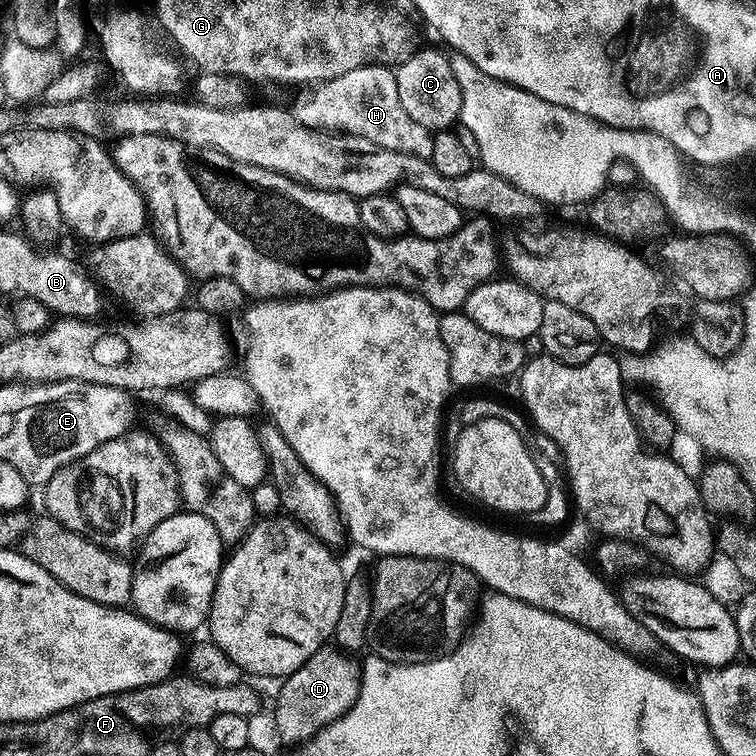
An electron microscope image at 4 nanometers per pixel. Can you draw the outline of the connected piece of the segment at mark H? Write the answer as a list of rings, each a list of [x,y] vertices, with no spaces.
[[[367,64],[365,68],[350,70],[350,74],[342,74],[338,78],[321,80],[315,86],[305,87],[296,96],[296,101],[290,104],[290,111],[294,119],[302,126],[323,128],[329,132],[348,132],[351,136],[366,138],[386,150],[398,150],[402,154],[414,154],[423,160],[432,158],[433,133],[426,130],[426,126],[418,126],[402,102],[398,99],[398,82],[396,73],[391,67],[382,64]]]

